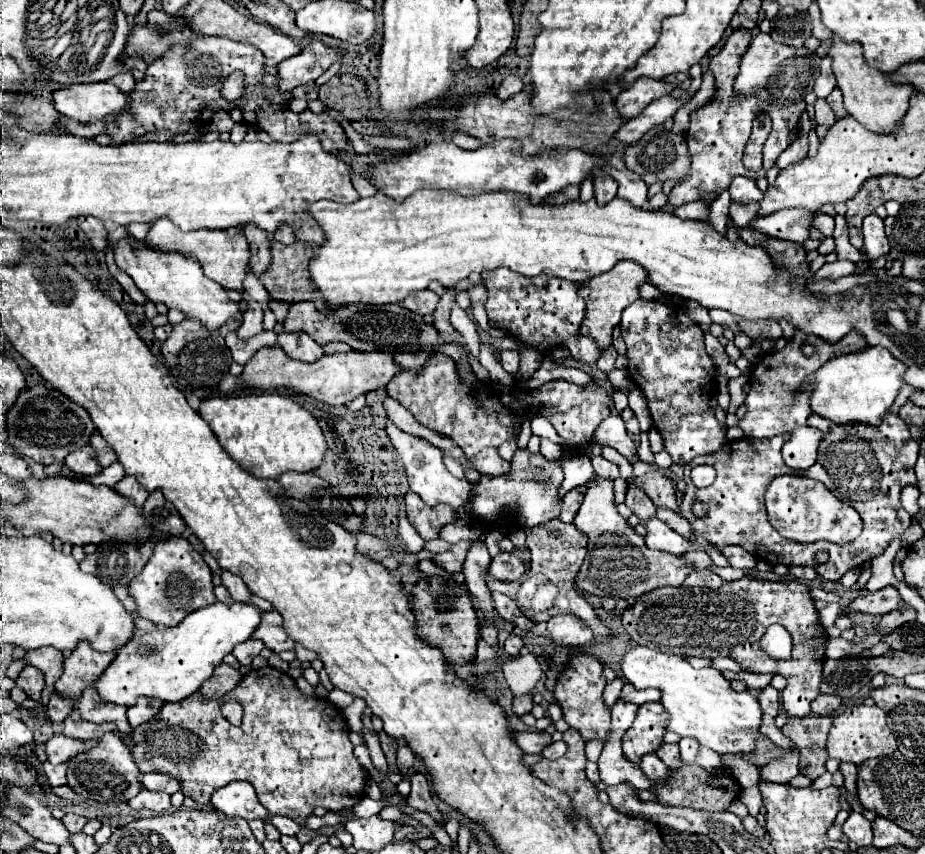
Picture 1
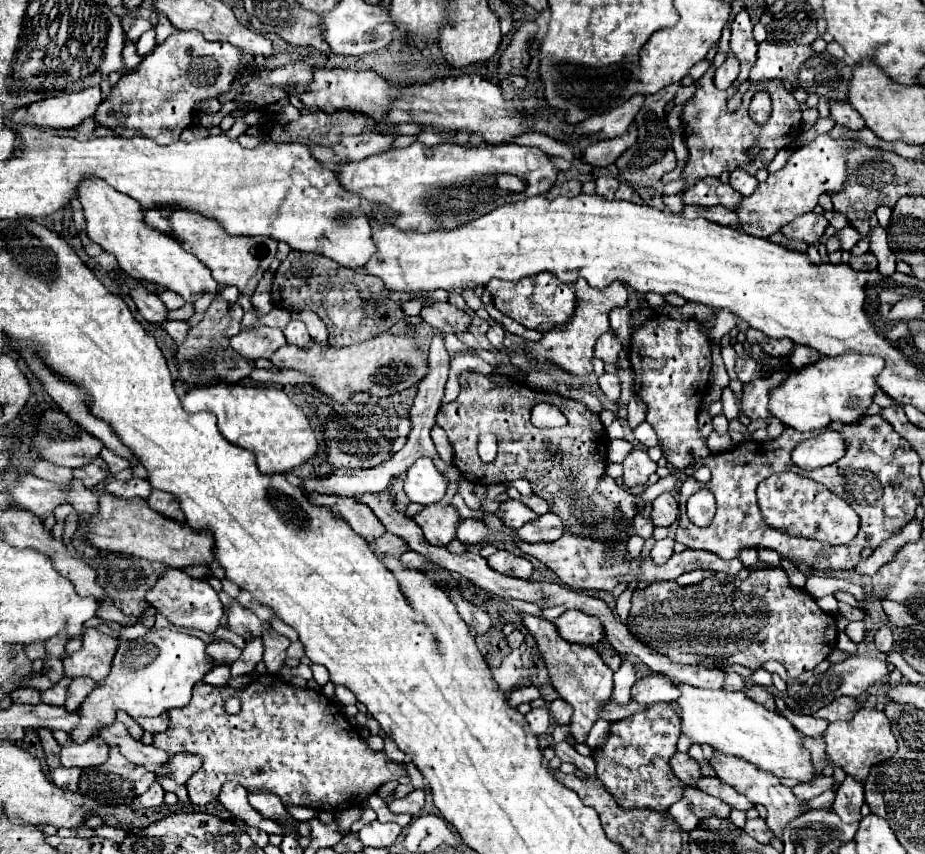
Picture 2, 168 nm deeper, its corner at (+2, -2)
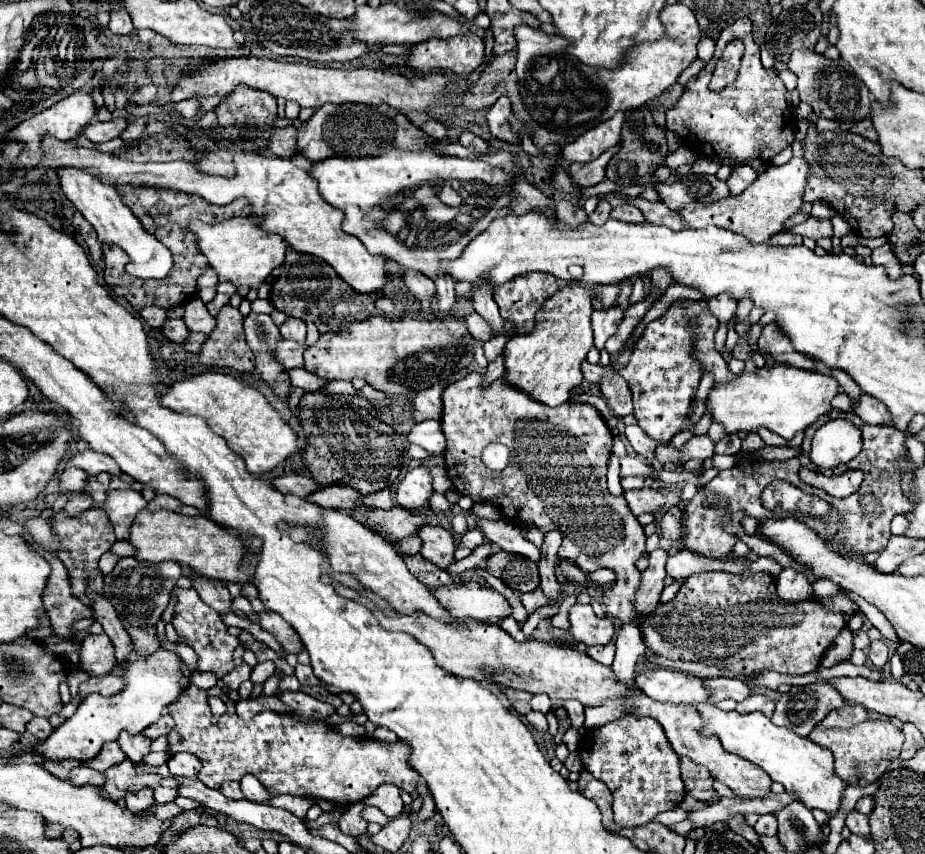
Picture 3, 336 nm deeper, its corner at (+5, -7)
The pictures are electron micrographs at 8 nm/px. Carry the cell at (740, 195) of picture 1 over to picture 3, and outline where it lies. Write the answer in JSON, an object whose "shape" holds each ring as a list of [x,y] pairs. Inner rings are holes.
{"shape":[[[740,165],[740,167],[732,169],[732,175],[728,177],[726,183],[728,183],[732,195],[740,195],[746,187],[750,187],[756,181],[756,177],[758,177],[758,173],[750,165]]]}

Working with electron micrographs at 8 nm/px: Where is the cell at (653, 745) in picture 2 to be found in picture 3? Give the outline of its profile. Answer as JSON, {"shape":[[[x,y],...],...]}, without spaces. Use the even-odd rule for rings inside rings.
{"shape":[[[626,715],[598,729],[584,731],[578,743],[578,755],[584,769],[612,791],[614,821],[620,827],[646,825],[658,813],[678,807],[684,799],[680,757],[674,753],[660,723],[652,717]]]}

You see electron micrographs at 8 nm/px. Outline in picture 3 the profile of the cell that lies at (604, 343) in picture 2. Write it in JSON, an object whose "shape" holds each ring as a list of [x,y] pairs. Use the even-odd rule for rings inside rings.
{"shape":[[[612,307],[612,309],[604,309],[604,311],[594,311],[592,313],[594,345],[596,345],[598,351],[602,351],[604,349],[604,343],[616,333],[620,321],[622,321],[620,307]]]}

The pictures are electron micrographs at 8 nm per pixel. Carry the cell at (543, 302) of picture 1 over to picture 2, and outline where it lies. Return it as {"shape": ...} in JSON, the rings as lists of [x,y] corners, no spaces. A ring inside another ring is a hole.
{"shape":[[[541,272],[535,276],[527,276],[515,282],[507,282],[507,280],[491,280],[485,286],[491,294],[493,294],[493,304],[509,318],[517,320],[519,324],[531,328],[531,330],[539,330],[545,332],[557,324],[563,324],[569,320],[569,316],[575,310],[575,292],[569,284],[559,282],[559,278],[555,278],[549,272]]]}

